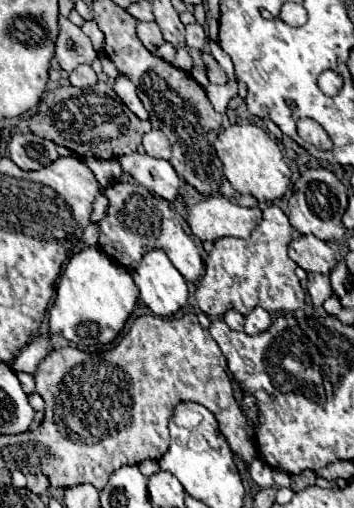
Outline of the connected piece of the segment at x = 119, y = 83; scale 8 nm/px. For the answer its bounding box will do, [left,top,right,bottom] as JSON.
[113,76,149,120]

